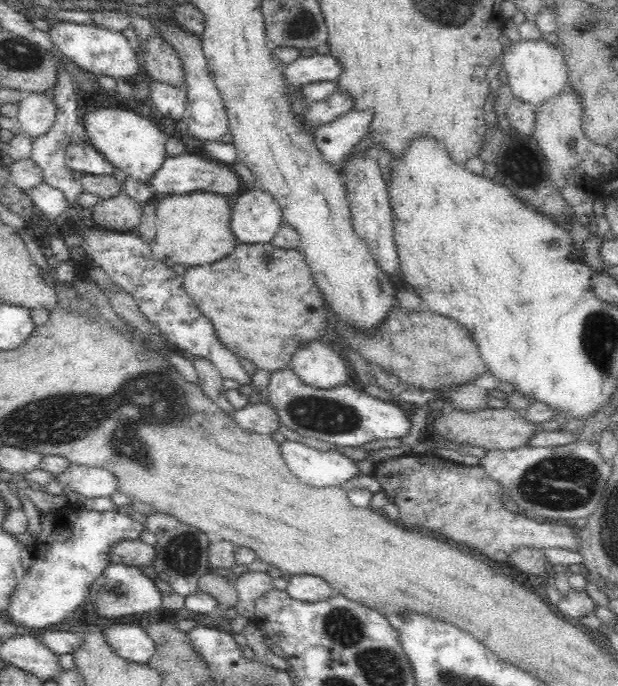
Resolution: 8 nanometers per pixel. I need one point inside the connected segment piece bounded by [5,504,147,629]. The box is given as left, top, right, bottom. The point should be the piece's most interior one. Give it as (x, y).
(73, 548)

